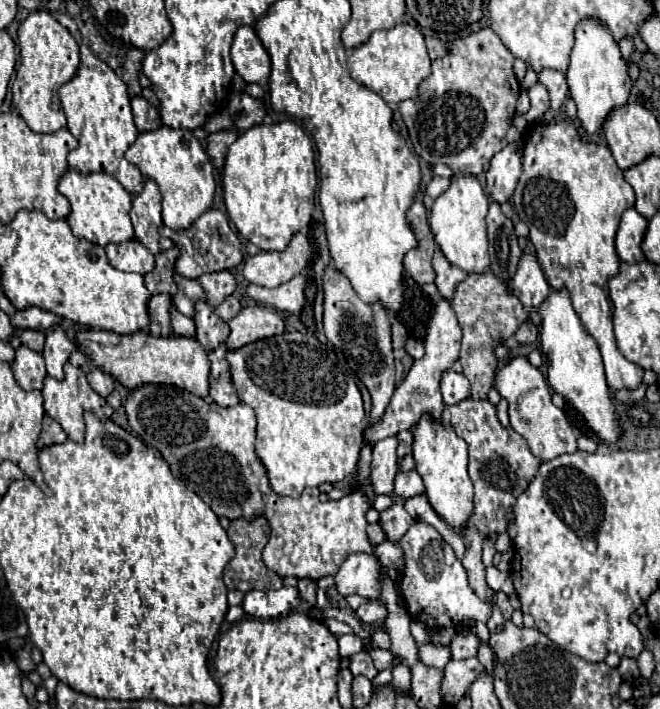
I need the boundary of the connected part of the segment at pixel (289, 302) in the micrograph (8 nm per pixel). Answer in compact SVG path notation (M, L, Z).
M297 275L297 277L293 277L291 281L287 281L287 283L279 285L279 287L275 287L275 289L267 289L267 287L259 287L259 285L249 285L249 287L247 287L247 295L249 295L251 299L255 299L257 303L269 305L269 307L273 307L273 309L277 309L277 311L299 313L306 302L303 289L305 289L305 279L303 279L301 275Z

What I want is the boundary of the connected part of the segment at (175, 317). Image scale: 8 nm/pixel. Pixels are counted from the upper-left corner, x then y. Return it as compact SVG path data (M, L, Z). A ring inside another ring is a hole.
M177 309L171 311L171 325L175 335L183 335L183 337L193 337L195 335L195 321L181 315Z

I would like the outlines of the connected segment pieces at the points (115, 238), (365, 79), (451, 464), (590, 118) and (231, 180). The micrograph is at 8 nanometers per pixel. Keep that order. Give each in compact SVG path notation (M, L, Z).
M69 169L59 183L59 191L71 203L71 215L67 217L67 223L71 225L75 237L83 237L101 247L109 243L123 243L133 239L133 225L129 219L131 195L123 189L123 185L115 177L107 173L81 175Z
M401 23L391 29L375 31L367 43L359 45L349 55L351 77L379 93L387 103L401 103L405 99L415 99L419 83L431 75L431 59L419 29L409 23Z
M429 415L417 423L413 437L413 457L417 463L417 473L425 481L429 505L449 527L461 533L469 525L469 517L473 513L473 485L467 475L467 443L457 437L455 431L449 431L445 423L433 421Z
M581 21L577 25L571 63L567 69L567 83L571 99L577 105L577 117L587 135L597 135L609 113L627 103L633 83L627 75L627 63L619 53L619 45L609 35L609 29L605 25L597 21Z
M295 121L267 125L255 125L243 131L237 141L229 147L227 161L223 167L223 193L227 215L237 231L257 245L261 251L285 251L291 237L309 225L317 189L317 169L313 143Z

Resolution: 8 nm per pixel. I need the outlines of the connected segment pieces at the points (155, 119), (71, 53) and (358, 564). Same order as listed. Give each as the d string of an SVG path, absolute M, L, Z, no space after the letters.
M133 97L131 107L133 107L133 115L135 115L135 125L141 133L155 131L161 127L159 111L153 105L149 105L143 97Z
M33 11L19 25L19 49L21 65L11 87L13 107L35 133L55 133L65 127L65 113L61 109L57 89L75 77L79 69L79 45L67 31L67 27L63 27L49 13Z
M355 553L345 559L339 573L335 575L337 591L347 595L361 595L369 599L379 599L379 563L373 555Z

